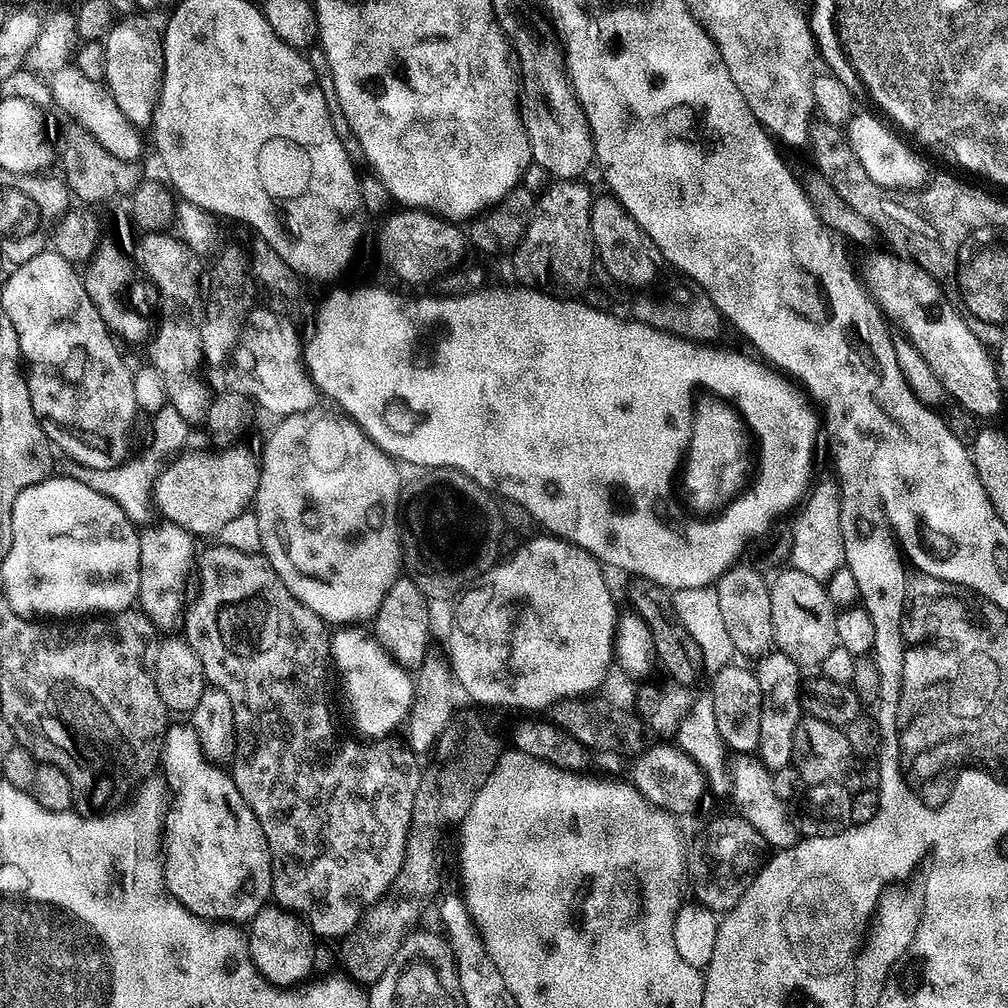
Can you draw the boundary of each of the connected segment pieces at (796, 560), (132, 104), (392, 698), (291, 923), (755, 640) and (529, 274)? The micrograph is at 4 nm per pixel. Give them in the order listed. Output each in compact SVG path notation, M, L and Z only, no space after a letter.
M828 478L818 482L816 480L811 485L806 499L795 509L792 518L790 567L802 570L802 574L810 574L810 578L815 580L828 581L834 570L845 567L840 521L840 486L835 479Z
M128 16L121 24L120 21L113 23L103 41L106 50L103 83L107 84L114 102L118 102L122 114L130 118L133 126L147 129L151 125L164 81L164 37L161 29L140 16Z
M340 626L330 636L330 660L334 665L334 672L340 675L344 683L344 700L348 703L348 712L352 715L352 724L364 736L369 736L369 741L376 742L381 738L388 738L396 727L403 725L409 717L414 701L414 680L409 669L404 668L380 644L371 631L364 626Z
M266 906L247 925L246 939L248 954L254 962L256 971L269 984L281 990L288 990L311 974L312 963L316 960L317 937L313 936L300 917L287 912L285 908Z
M737 562L727 568L716 580L714 585L718 594L718 603L721 615L725 620L726 630L729 631L730 640L739 655L752 656L763 655L771 645L773 623L770 615L770 584L759 569L753 567L750 562Z
M579 179L556 180L536 196L532 221L526 226L526 234L511 257L520 279L517 281L523 287L538 288L561 298L576 298L587 292L593 283L592 267L595 269L598 264L590 230L594 192L580 183L584 182Z

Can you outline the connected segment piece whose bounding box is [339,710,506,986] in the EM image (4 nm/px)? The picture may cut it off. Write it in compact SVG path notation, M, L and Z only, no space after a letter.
M464 710L457 711L456 714L452 717L450 723L443 730L440 738L436 742L436 746L434 749L434 757L436 756L436 761L432 764L432 769L427 769L426 775L422 780L422 787L418 790L418 798L414 798L414 810L412 811L412 825L408 828L408 842L406 844L406 854L404 855L404 865L402 866L402 870L398 874L398 878L395 883L392 884L392 887L389 888L388 893L384 895L383 899L379 900L377 904L372 905L371 908L365 913L363 920L361 920L359 927L355 928L355 930L350 933L350 935L343 937L339 941L340 944L340 964L345 968L343 971L346 973L347 979L355 982L360 986L371 986L378 982L378 978L382 978L382 974L386 974L392 968L392 959L394 958L394 954L398 954L398 950L402 946L402 942L408 936L408 933L413 931L417 927L416 924L420 920L420 915L424 912L424 907L427 906L428 903L435 901L437 899L438 893L441 891L440 888L440 836L439 832L443 830L444 826L451 822L451 820L456 820L456 822L463 821L464 815L470 810L470 806L474 802L474 798L478 794L478 790L484 784L484 777L487 773L493 772L495 768L498 766L498 762L500 761L501 756L504 755L506 751L506 745L504 745L504 740L499 736L498 733L495 732L494 729L488 725L488 720L483 716L483 711L480 710L472 710L476 712L464 712Z

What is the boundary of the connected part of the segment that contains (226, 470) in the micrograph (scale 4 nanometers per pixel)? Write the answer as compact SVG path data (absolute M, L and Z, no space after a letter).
M225 448L219 454L190 452L176 456L156 476L152 486L152 503L165 521L177 524L193 537L212 536L224 532L226 522L238 518L256 499L258 490L258 460L248 448Z

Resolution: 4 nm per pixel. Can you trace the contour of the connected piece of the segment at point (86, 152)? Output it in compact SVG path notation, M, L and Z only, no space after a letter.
M68 122L65 125L60 132L60 140L58 136L58 164L60 160L64 167L62 179L69 193L75 199L77 196L80 199L77 201L84 206L97 206L107 200L123 201L131 197L142 179L142 173L136 169L137 165L129 160L114 158L114 154L110 154L110 150L106 150L106 146L102 146L102 142L98 142L98 138L94 138L94 134L90 134L90 130L80 124Z

